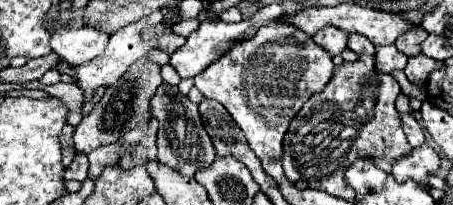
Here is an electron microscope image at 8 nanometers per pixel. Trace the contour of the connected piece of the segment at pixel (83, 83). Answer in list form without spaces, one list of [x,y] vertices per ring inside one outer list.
[[[134,22],[134,24],[118,30],[116,34],[112,34],[112,38],[110,38],[104,54],[100,54],[98,58],[92,58],[84,66],[74,66],[74,72],[76,72],[74,82],[84,92],[84,102],[88,102],[92,98],[92,94],[96,92],[96,88],[100,88],[100,86],[108,88],[108,86],[116,84],[118,78],[128,70],[130,64],[134,64],[136,60],[140,60],[142,56],[146,56],[152,50],[152,42],[144,40],[140,36],[140,30],[142,30],[142,22]]]

